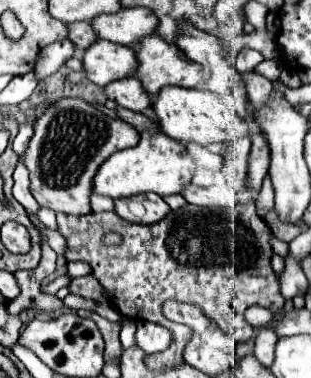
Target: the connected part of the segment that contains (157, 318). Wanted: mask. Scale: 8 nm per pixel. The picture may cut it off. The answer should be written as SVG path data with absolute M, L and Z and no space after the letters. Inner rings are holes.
M249 200L247 204L239 206L239 214L225 208L203 208L185 204L179 210L169 212L161 222L141 226L121 220L115 212L101 212L101 214L85 214L85 216L67 216L57 214L59 232L67 240L65 260L81 260L91 266L93 276L101 282L101 286L109 294L109 302L127 318L133 320L149 320L155 324L163 322L163 302L177 300L185 304L197 304L223 332L233 336L237 342L245 342L253 336L249 322L245 320L243 312L259 304L269 310L283 310L285 298L279 290L279 280L271 270L273 246L271 246L271 230L255 212L255 202ZM115 232L121 236L121 244L107 246L103 236Z

